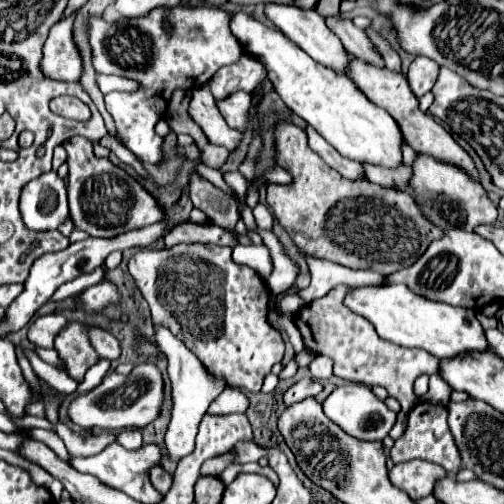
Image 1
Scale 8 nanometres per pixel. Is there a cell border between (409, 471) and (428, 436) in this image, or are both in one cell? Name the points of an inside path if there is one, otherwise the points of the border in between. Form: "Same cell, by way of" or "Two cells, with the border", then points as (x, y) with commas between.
Two cells, with the border (395, 464), (404, 463), (410, 460), (417, 459), (427, 460), (428, 462), (439, 465), (439, 467), (445, 468), (448, 472), (451, 472), (451, 475)

